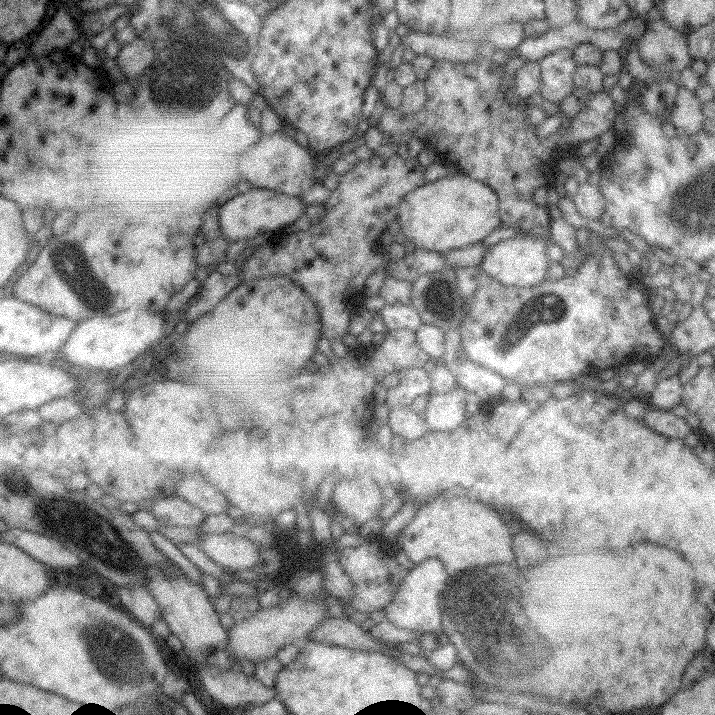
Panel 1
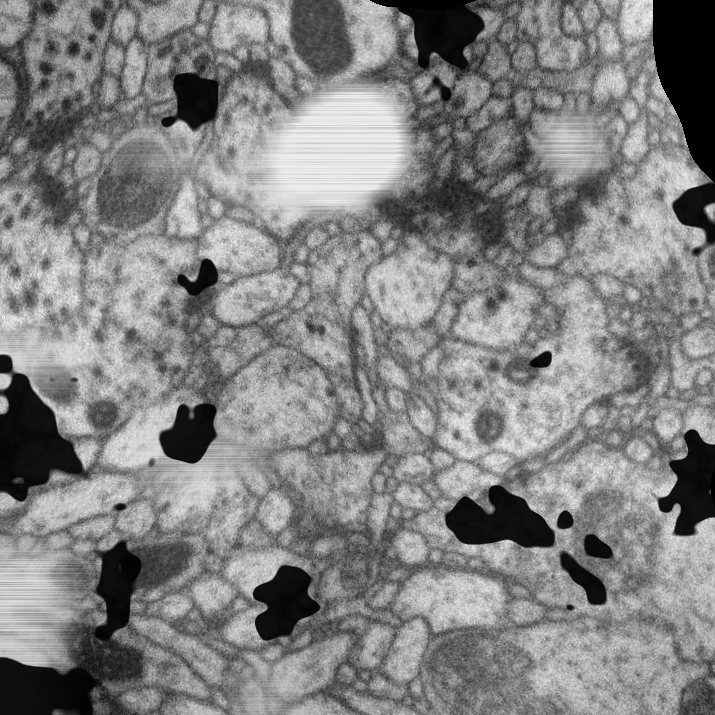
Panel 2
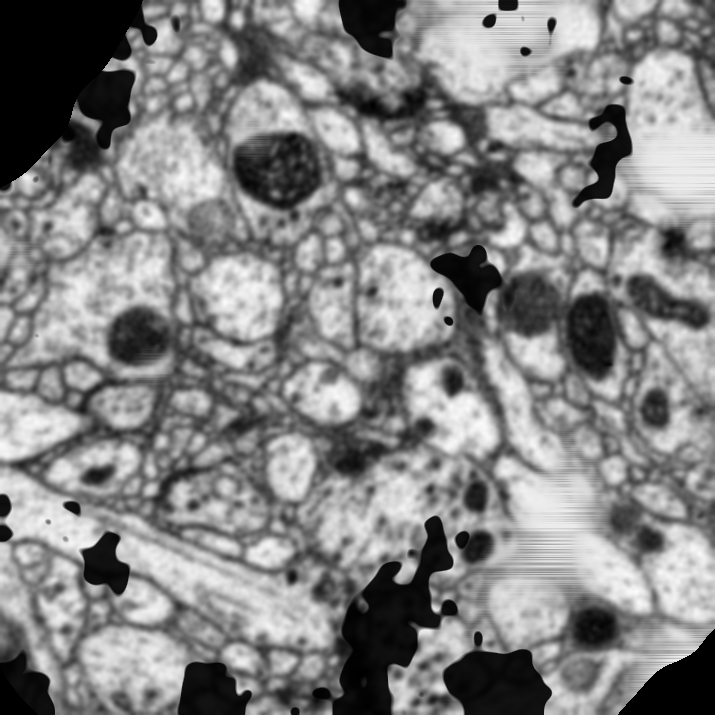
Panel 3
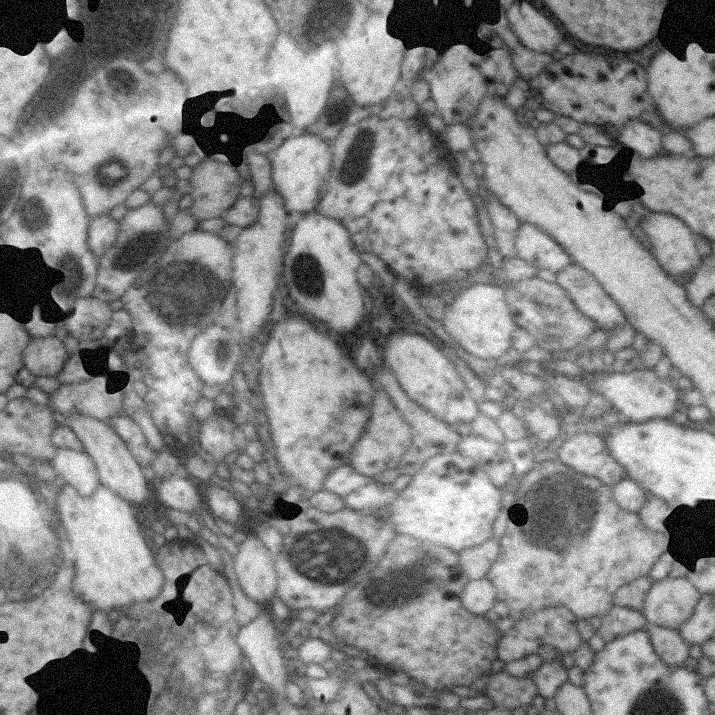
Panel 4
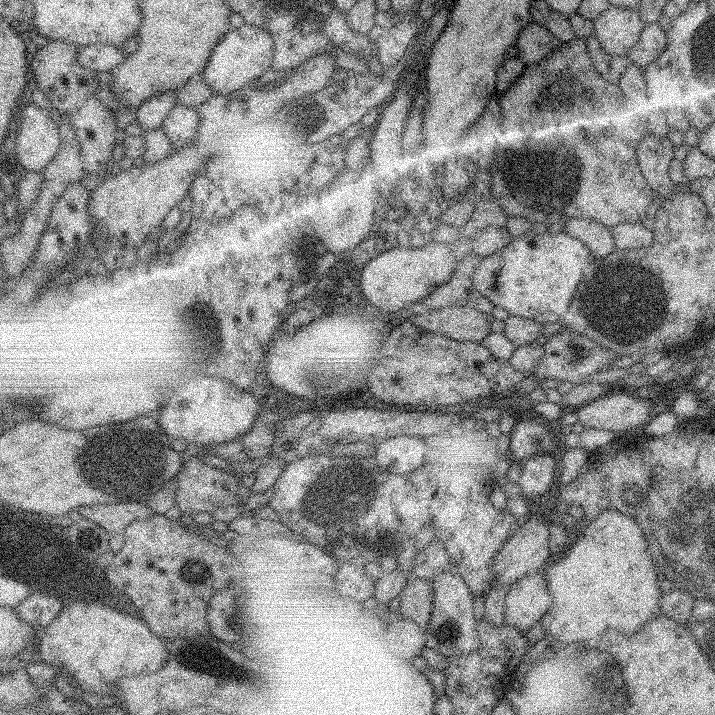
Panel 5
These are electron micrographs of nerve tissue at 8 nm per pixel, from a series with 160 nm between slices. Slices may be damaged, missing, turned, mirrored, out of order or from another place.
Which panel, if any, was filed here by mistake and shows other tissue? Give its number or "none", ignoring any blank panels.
none

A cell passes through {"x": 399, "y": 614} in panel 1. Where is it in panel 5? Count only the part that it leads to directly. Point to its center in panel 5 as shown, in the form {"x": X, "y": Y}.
{"x": 528, "y": 601}

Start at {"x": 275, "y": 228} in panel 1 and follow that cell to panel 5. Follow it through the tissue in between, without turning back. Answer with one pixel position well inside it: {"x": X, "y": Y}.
{"x": 406, "y": 275}

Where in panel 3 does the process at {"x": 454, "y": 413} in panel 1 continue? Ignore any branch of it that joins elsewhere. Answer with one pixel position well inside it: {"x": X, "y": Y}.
{"x": 339, "y": 134}

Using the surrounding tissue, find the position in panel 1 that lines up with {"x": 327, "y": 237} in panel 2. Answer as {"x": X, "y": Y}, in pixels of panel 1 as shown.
{"x": 370, "y": 161}

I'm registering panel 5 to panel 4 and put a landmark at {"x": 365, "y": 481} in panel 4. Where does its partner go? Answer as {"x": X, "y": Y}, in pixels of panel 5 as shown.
{"x": 498, "y": 334}

